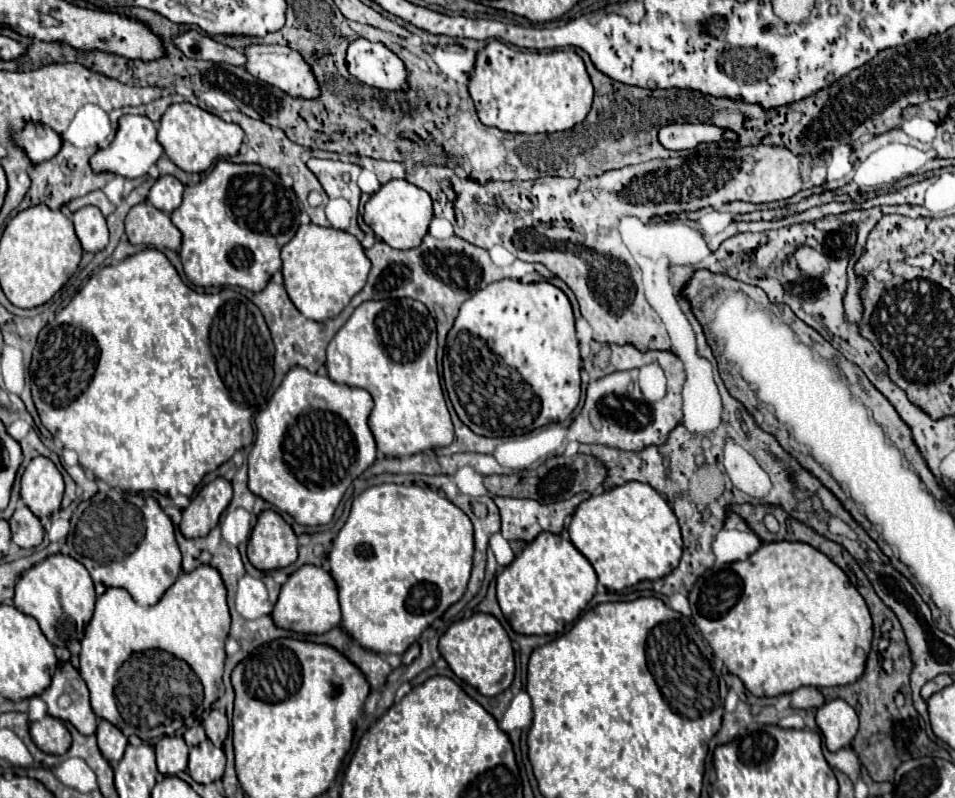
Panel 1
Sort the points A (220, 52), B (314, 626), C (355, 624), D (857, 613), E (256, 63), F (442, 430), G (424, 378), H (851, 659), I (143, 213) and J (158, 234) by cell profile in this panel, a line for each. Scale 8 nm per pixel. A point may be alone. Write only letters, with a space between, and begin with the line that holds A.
A
B
C
D H
E
F G
I J

